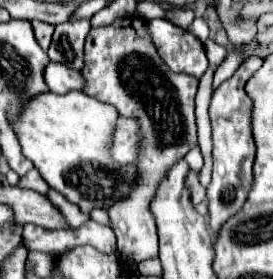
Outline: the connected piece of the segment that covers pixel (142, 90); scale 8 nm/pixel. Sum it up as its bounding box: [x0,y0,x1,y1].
[84,16,198,262]

